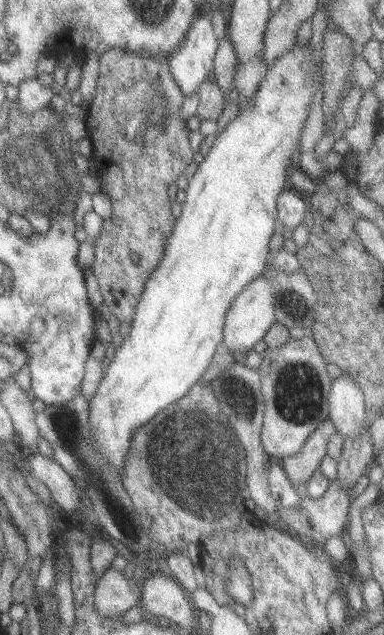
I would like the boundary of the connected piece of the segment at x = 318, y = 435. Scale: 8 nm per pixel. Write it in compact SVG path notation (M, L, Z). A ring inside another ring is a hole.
M329 419L321 421L304 440L298 453L284 457L280 467L287 480L297 489L318 470L320 461L326 456L326 446L330 435L335 432Z

